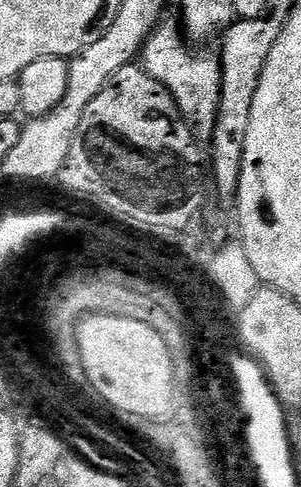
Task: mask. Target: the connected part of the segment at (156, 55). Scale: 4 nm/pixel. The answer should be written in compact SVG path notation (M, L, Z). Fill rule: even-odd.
M162 19L145 40L145 47L139 53L140 67L169 91L194 137L201 142L212 141L223 94L221 57L216 51L205 52L209 50L198 50L191 46L182 25L176 19L169 19Z

